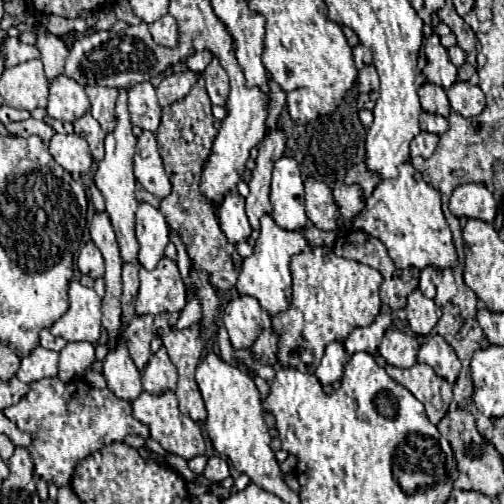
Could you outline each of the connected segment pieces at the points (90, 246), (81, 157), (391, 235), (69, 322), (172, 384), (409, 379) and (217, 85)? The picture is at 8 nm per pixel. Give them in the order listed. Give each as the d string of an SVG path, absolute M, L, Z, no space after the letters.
M87 242L77 258L77 266L81 270L81 274L87 274L91 278L99 278L103 276L103 256L97 250L97 246L93 242Z
M55 134L51 138L51 156L73 176L87 174L91 168L91 152L87 142L79 134Z
M411 162L399 166L399 176L395 180L377 184L353 226L373 238L379 238L387 246L389 256L399 270L425 270L427 266L445 270L457 266L457 250L453 244L451 228L441 210L441 196L425 182L423 174L413 170Z
M77 280L69 284L69 310L51 326L53 336L61 336L67 342L91 342L95 344L101 336L101 298L93 288L81 286Z
M163 346L159 352L155 352L151 356L151 360L145 366L143 388L153 396L159 396L159 394L169 392L169 390L173 392L177 388L177 368L169 360Z
M415 364L413 368L385 368L387 374L401 386L405 386L423 406L431 420L431 424L439 424L441 418L447 414L449 402L453 398L451 384L439 378L427 364Z
M213 58L209 62L209 66L203 72L203 78L205 78L205 86L207 86L207 94L209 94L211 102L219 104L219 106L225 106L227 92L229 92L229 88L227 88L227 74L225 74L225 70L219 64L217 58Z

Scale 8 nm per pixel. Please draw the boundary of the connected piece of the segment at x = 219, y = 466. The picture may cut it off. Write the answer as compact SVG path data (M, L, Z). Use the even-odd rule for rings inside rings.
M213 456L213 458L209 458L203 476L205 476L211 484L219 484L219 482L223 482L225 478L229 478L229 464L227 464L223 458Z

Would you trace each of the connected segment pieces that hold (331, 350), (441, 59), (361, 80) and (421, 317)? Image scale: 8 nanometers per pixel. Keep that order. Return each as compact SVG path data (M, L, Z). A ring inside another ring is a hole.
M333 342L327 346L325 356L315 370L315 376L319 378L321 384L337 382L343 376L343 362L347 362L345 350L341 350L341 342Z
M437 34L427 38L425 54L427 54L427 66L423 68L423 74L427 76L427 82L437 84L443 90L451 88L457 82L457 68L449 62L447 50L439 44Z
M373 64L365 66L359 70L359 78L357 78L357 86L359 92L371 92L371 90L379 90L379 76Z
M419 290L409 294L405 312L409 328L415 336L429 336L441 316L441 308L433 300L425 298Z

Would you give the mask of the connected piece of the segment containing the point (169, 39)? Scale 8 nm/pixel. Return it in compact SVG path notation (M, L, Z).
M165 14L163 18L159 18L157 22L153 22L149 26L151 30L151 36L153 40L159 44L159 46L165 46L165 48L177 48L179 44L179 28L177 28L177 20L169 14Z

